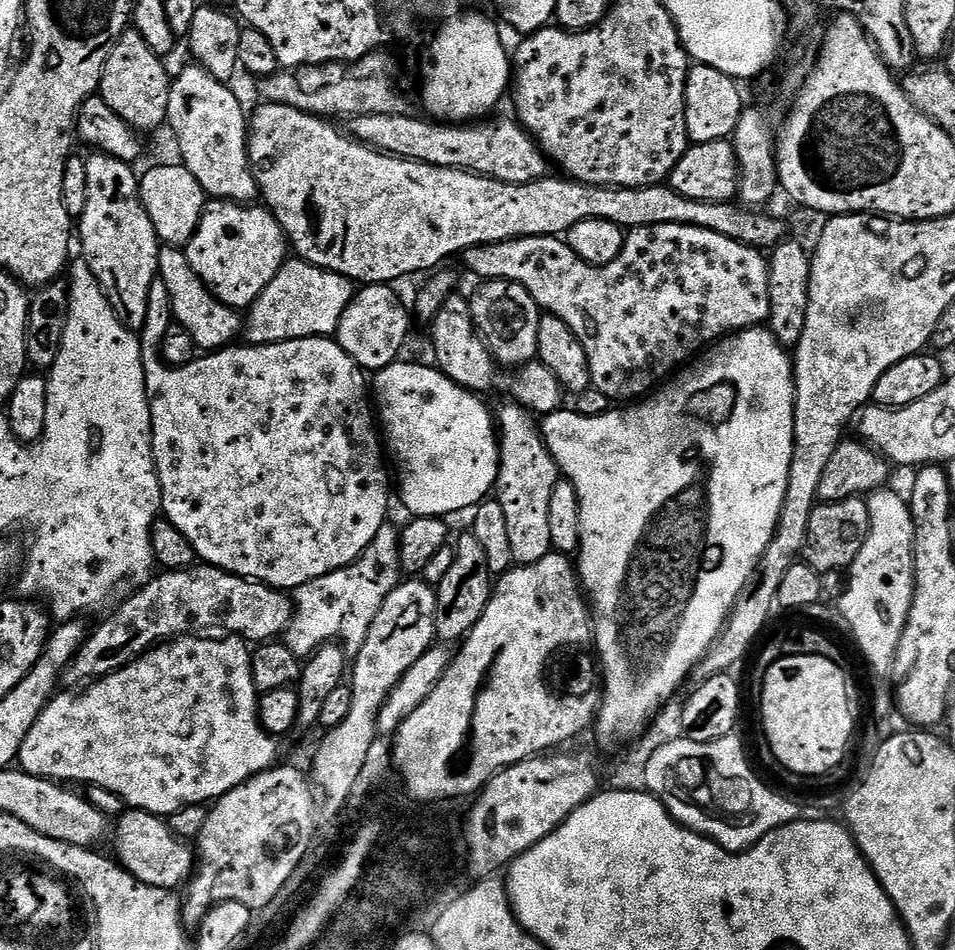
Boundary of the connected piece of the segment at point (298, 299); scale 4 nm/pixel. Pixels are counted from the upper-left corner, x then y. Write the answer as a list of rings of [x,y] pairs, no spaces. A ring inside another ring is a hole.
[[[299,258],[285,259],[270,286],[258,294],[242,320],[242,336],[249,345],[277,344],[298,338],[335,337],[346,306],[354,295],[353,281],[337,272],[327,272]]]

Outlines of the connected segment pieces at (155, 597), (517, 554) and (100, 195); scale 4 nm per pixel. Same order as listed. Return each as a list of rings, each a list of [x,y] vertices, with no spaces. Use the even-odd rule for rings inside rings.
[[[203,562],[195,566],[176,571],[161,571],[161,576],[153,575],[147,582],[141,583],[133,596],[128,596],[96,629],[89,631],[84,644],[74,654],[71,662],[64,667],[62,684],[65,689],[76,690],[93,680],[114,674],[130,662],[137,660],[143,652],[149,652],[157,644],[166,640],[175,640],[178,636],[217,633],[238,636],[245,642],[272,642],[283,635],[292,621],[294,600],[287,591],[271,588],[254,580],[245,580],[242,576],[233,576],[221,568],[213,568]]]
[[[515,402],[505,403],[505,408],[501,410],[500,416],[498,412],[498,439],[500,442],[500,469],[498,470],[498,478],[496,479],[496,486],[494,489],[494,499],[502,506],[503,512],[506,514],[506,527],[510,534],[510,554],[512,555],[513,561],[517,565],[521,564],[533,564],[538,562],[538,558],[546,558],[546,554],[552,551],[552,543],[550,542],[550,494],[554,490],[558,479],[558,469],[554,458],[550,454],[550,450],[544,445],[544,437],[540,435],[538,427],[538,420],[533,413],[529,412],[528,409],[520,407]]]
[[[92,154],[86,159],[86,210],[82,210],[82,214],[78,217],[78,248],[81,248],[82,258],[90,266],[90,270],[94,274],[94,278],[98,278],[98,286],[102,286],[102,290],[106,294],[106,298],[110,302],[110,306],[114,310],[114,314],[118,318],[118,322],[122,322],[122,326],[126,326],[134,333],[140,333],[146,322],[146,310],[148,309],[148,295],[150,294],[150,286],[158,278],[158,254],[161,250],[161,242],[156,237],[154,230],[154,222],[150,222],[150,214],[146,214],[146,206],[140,197],[140,181],[138,179],[137,169],[133,165],[127,164],[124,160],[119,160],[113,156],[105,156],[103,154]]]

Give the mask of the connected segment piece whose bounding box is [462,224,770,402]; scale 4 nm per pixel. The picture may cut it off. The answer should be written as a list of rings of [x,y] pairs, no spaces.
[[[671,224],[670,226],[646,226],[645,228],[631,229],[625,235],[624,245],[618,254],[618,258],[614,258],[614,262],[609,264],[587,264],[582,258],[578,258],[578,254],[574,254],[574,250],[570,250],[568,243],[559,236],[531,236],[530,238],[498,242],[497,244],[474,246],[473,248],[467,248],[462,253],[463,260],[465,266],[474,275],[480,276],[479,279],[481,281],[509,280],[510,282],[518,282],[527,290],[530,298],[534,298],[534,302],[540,308],[541,313],[562,318],[562,322],[566,322],[566,326],[570,326],[570,330],[574,330],[578,342],[582,342],[582,346],[586,350],[592,387],[602,390],[602,394],[606,394],[609,401],[612,402],[616,402],[616,400],[624,400],[620,402],[636,402],[641,398],[647,397],[661,381],[671,377],[681,366],[687,365],[701,350],[715,345],[717,341],[727,337],[729,334],[743,332],[746,328],[763,325],[770,314],[768,260],[765,253],[759,248],[752,248],[749,244],[731,240],[714,230],[702,230],[698,226]]]

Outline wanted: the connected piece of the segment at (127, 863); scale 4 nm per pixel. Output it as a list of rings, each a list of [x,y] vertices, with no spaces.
[[[140,808],[125,810],[115,821],[111,836],[119,867],[125,868],[135,880],[146,886],[176,890],[180,882],[182,884],[191,873],[193,849],[170,831],[167,819],[144,812]]]

